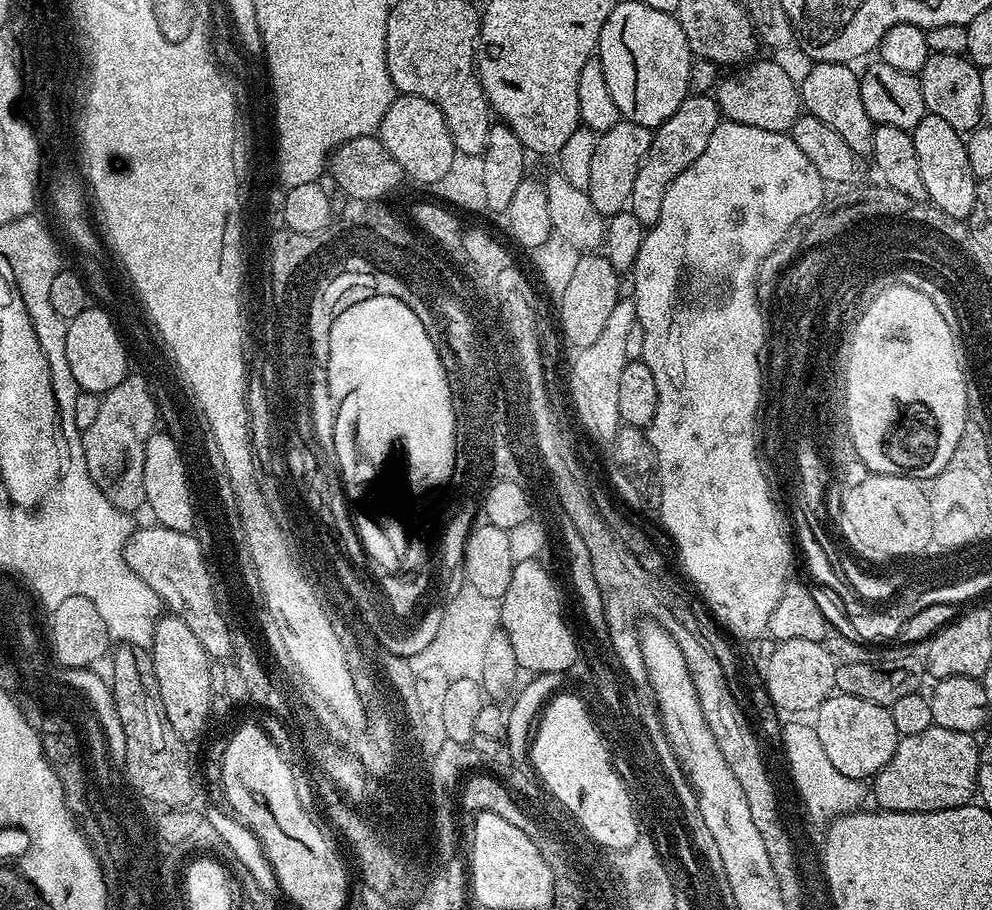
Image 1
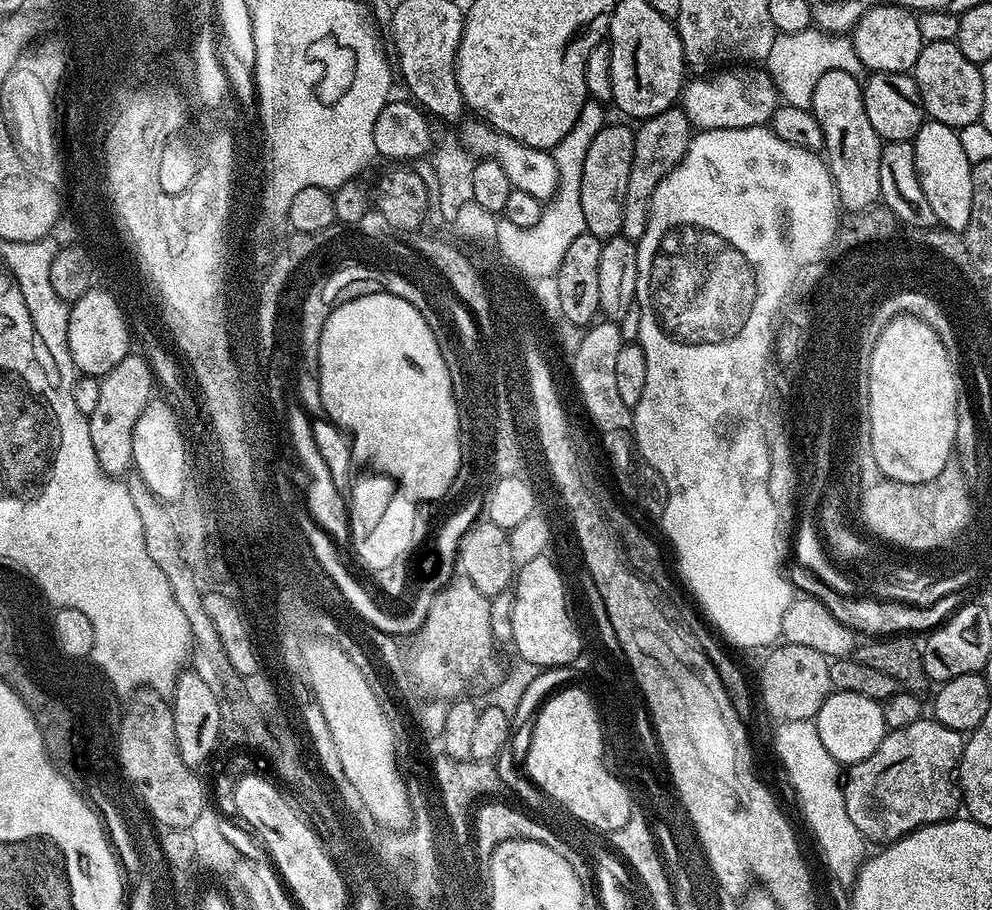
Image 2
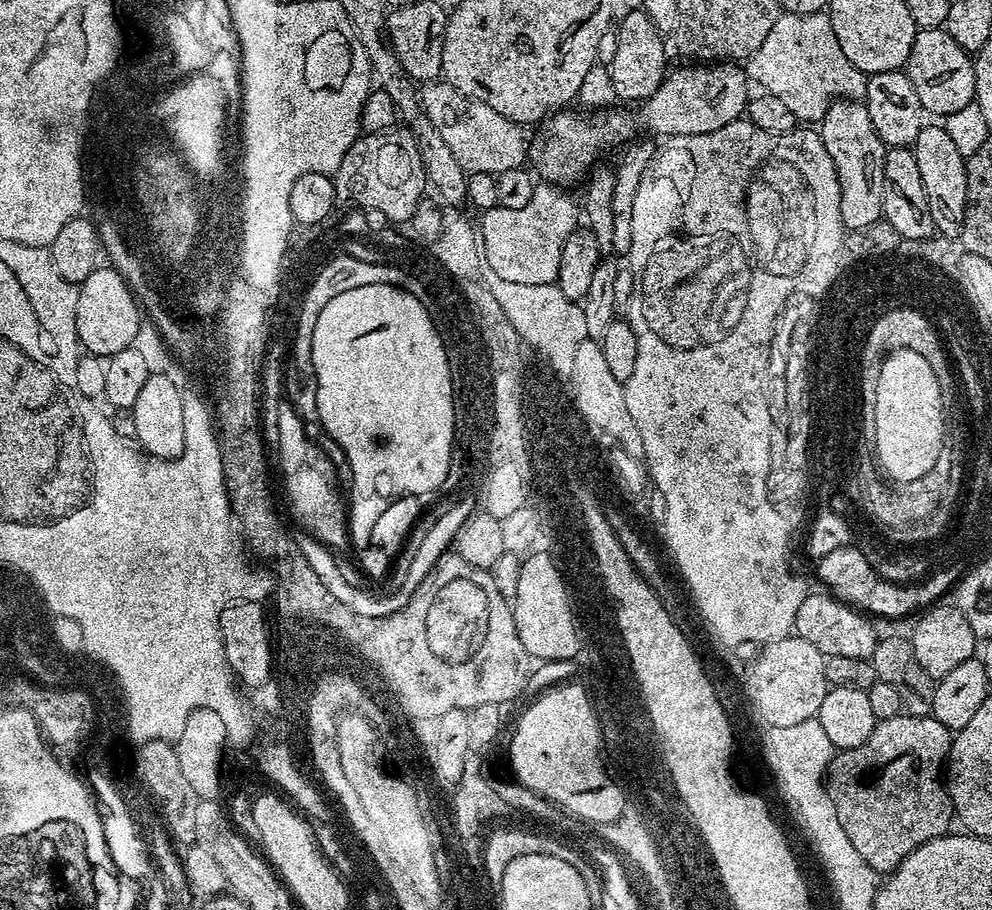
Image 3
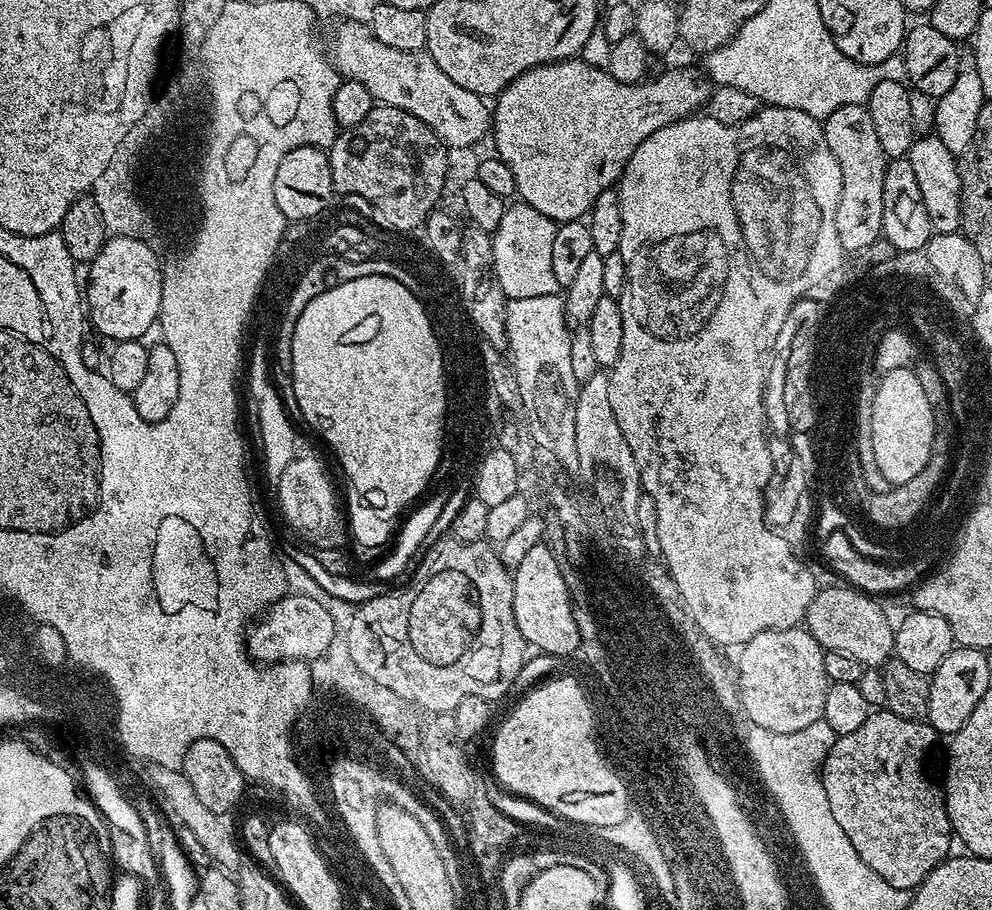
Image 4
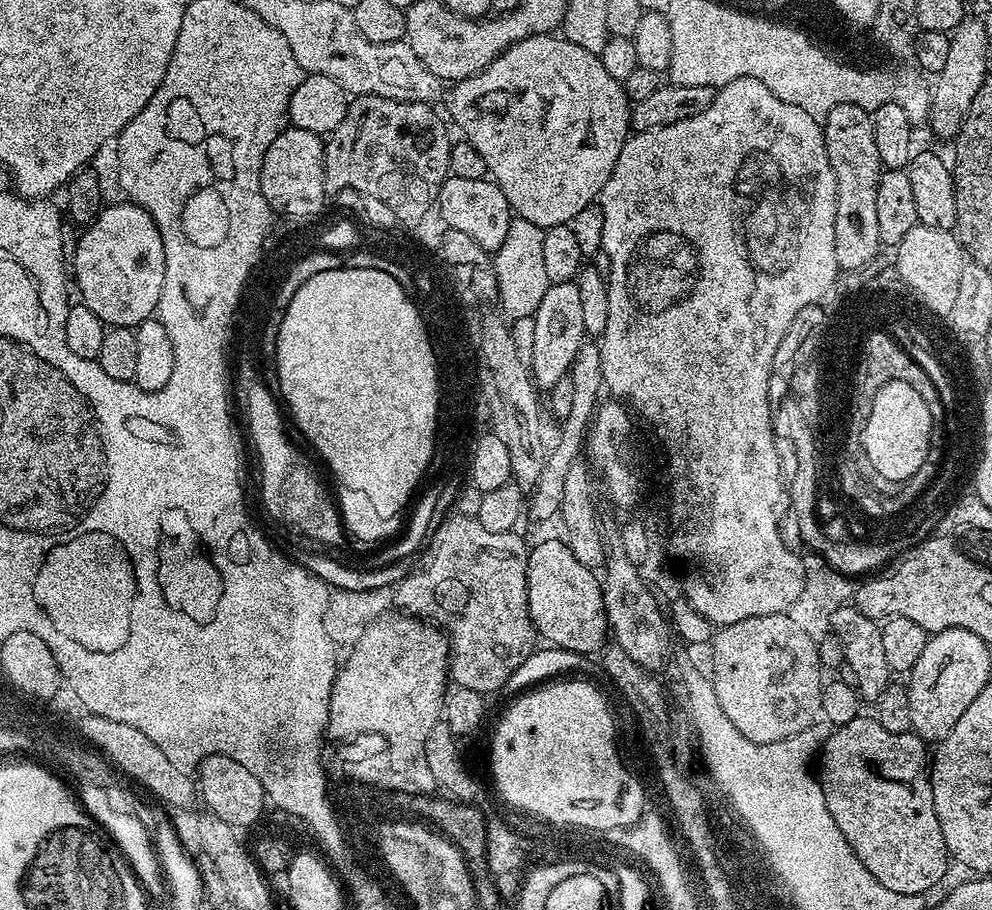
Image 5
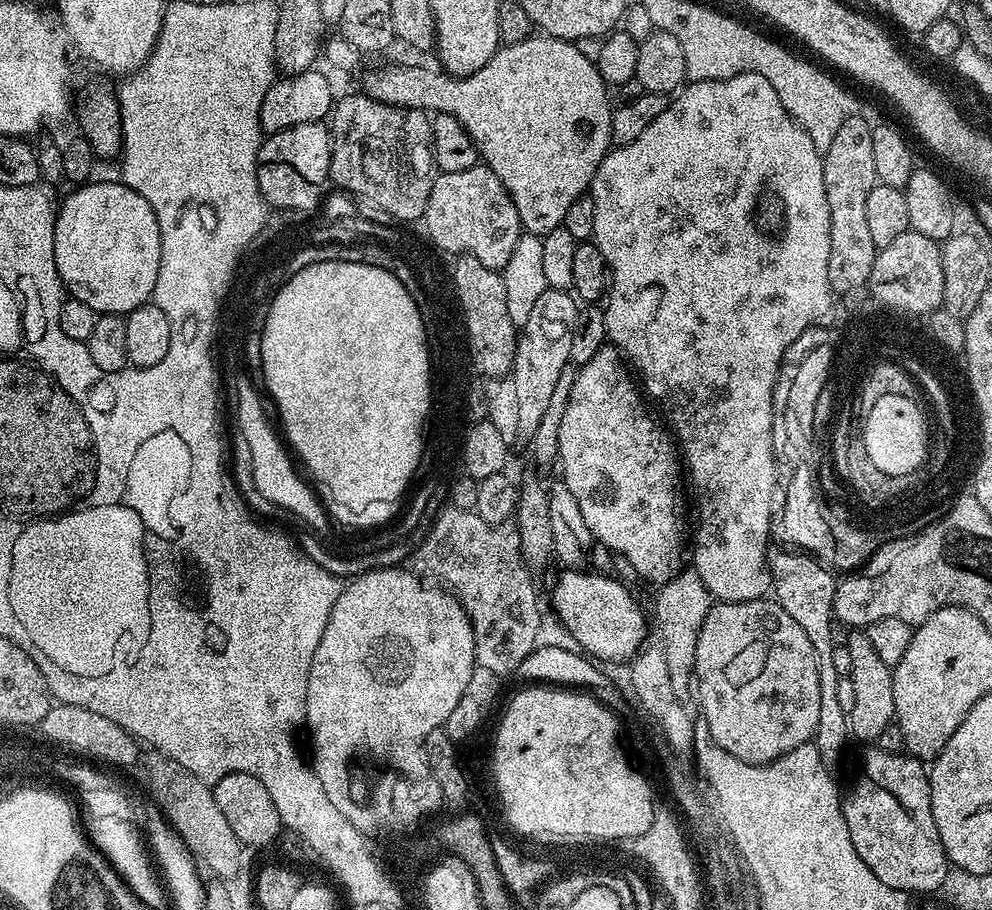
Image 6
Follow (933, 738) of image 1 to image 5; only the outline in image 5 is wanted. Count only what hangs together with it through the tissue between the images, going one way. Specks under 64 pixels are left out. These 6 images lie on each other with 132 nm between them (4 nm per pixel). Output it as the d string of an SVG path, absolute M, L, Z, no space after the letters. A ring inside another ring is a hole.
M861 714L854 718L854 722L835 725L818 756L818 779L830 818L838 822L842 838L850 842L862 866L866 866L866 870L886 886L886 890L898 890L898 894L928 894L950 872L946 838L942 838L938 810L934 810L928 748L925 740L915 732L890 733L879 724L875 715Z

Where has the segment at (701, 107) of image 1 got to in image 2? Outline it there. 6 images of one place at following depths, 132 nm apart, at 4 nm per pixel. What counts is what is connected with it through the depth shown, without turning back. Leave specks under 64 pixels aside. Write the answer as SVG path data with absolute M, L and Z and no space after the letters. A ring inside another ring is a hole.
M673 106L662 110L662 114L654 114L646 120L639 121L635 134L634 158L630 162L630 182L626 182L626 202L622 206L620 235L639 242L642 234L646 234L646 222L654 190L658 182L662 182L664 175L674 170L674 166L678 166L678 162L686 154L694 129L686 118L683 107Z

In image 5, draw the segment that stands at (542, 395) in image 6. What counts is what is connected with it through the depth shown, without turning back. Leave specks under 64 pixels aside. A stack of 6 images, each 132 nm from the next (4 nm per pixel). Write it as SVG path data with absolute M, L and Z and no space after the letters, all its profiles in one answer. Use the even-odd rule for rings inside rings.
M575 281L549 285L545 297L539 303L534 324L533 368L531 376L539 389L550 390L560 379L567 377L575 354L581 348L582 344L585 343L586 335L587 332L583 325L582 301L579 299Z

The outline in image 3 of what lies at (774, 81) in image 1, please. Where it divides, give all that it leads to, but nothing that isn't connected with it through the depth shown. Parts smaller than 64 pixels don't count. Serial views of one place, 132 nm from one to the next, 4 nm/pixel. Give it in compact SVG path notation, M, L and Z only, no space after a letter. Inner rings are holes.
M719 62L711 66L686 66L667 73L649 100L639 105L640 120L653 137L710 134L745 115L750 99L750 77L736 62Z

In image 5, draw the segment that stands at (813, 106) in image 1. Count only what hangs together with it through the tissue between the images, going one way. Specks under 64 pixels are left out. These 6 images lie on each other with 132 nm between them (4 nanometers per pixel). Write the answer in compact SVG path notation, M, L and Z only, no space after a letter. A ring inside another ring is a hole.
M839 104L823 117L822 127L826 154L834 170L836 187L840 190L836 253L845 267L855 267L863 264L876 247L875 190L880 181L882 165L878 158L878 145L874 142L872 117L862 110L862 106Z

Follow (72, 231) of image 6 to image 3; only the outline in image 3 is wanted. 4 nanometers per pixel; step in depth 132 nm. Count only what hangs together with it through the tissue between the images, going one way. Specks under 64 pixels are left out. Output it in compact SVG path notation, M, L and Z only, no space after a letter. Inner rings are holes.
M101 266L86 278L84 284L79 285L80 293L78 294L78 338L80 339L79 347L85 353L107 358L118 354L118 350L126 350L132 347L135 335L142 321L142 309L133 296L131 289L124 280L122 273L117 272L112 266Z

